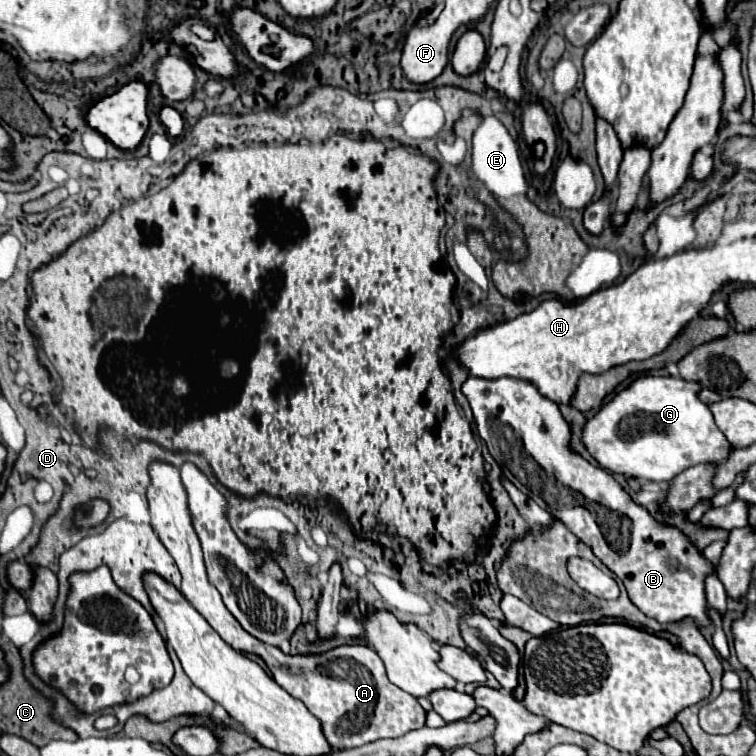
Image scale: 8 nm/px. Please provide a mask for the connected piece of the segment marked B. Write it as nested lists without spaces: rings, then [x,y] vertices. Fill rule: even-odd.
[[[468,377],[462,385],[462,393],[470,401],[478,435],[486,441],[488,451],[500,465],[504,477],[510,479],[522,493],[530,495],[552,517],[560,519],[580,541],[592,547],[594,555],[624,581],[630,601],[640,611],[658,619],[660,623],[678,621],[684,617],[692,617],[698,627],[708,623],[704,613],[704,579],[712,571],[710,563],[678,529],[656,523],[644,507],[636,505],[608,471],[594,467],[584,457],[568,449],[570,425],[564,421],[554,401],[540,397],[540,393],[536,393],[536,385],[528,385],[528,381],[516,381],[514,377],[500,377],[492,381]]]

